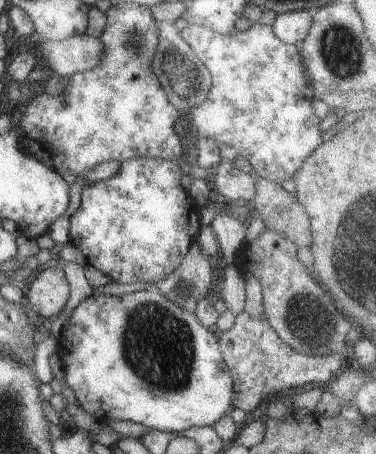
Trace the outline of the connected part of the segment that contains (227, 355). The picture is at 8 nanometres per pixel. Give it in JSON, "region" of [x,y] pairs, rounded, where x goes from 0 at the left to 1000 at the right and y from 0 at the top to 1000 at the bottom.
{"region":[[[657,685],[625,694],[622,718],[606,729],[588,731],[580,760],[596,804],[622,837],[620,901],[641,899],[662,914],[684,894],[739,877],[761,859],[787,850],[870,850],[926,800],[920,782],[835,786],[793,778],[747,749],[705,696],[681,703],[660,694]]]}

